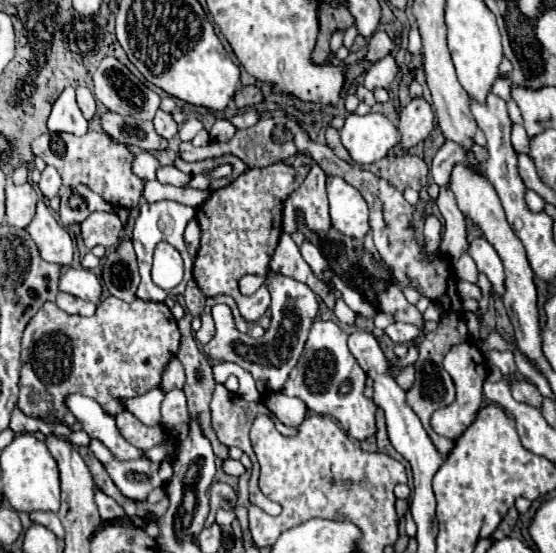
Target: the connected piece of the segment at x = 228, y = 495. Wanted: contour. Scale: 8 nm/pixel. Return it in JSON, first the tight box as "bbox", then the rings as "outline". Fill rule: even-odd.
{"bbox":[206,482,236,526],"outline":[[[216,482],[210,488],[210,514],[206,518],[206,526],[214,524],[214,516],[216,512],[224,506],[224,500],[230,500],[230,506],[236,504],[236,492],[232,486],[224,484],[224,482]]]}

